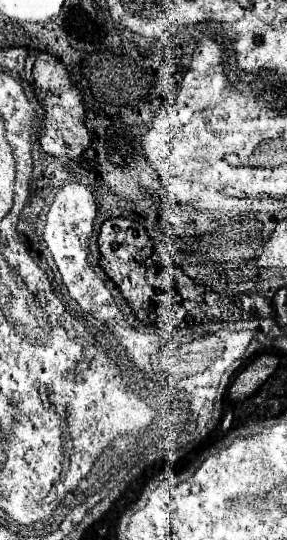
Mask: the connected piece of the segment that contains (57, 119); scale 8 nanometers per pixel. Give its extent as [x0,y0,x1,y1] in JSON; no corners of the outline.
[34,52,92,158]

